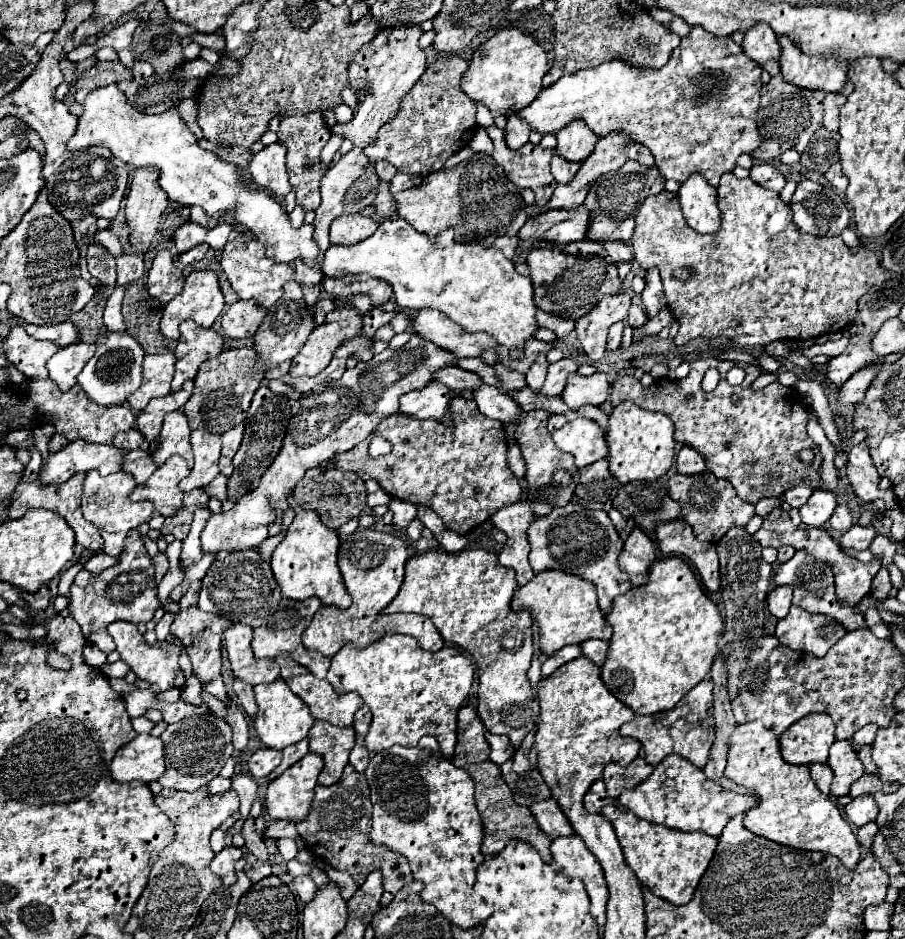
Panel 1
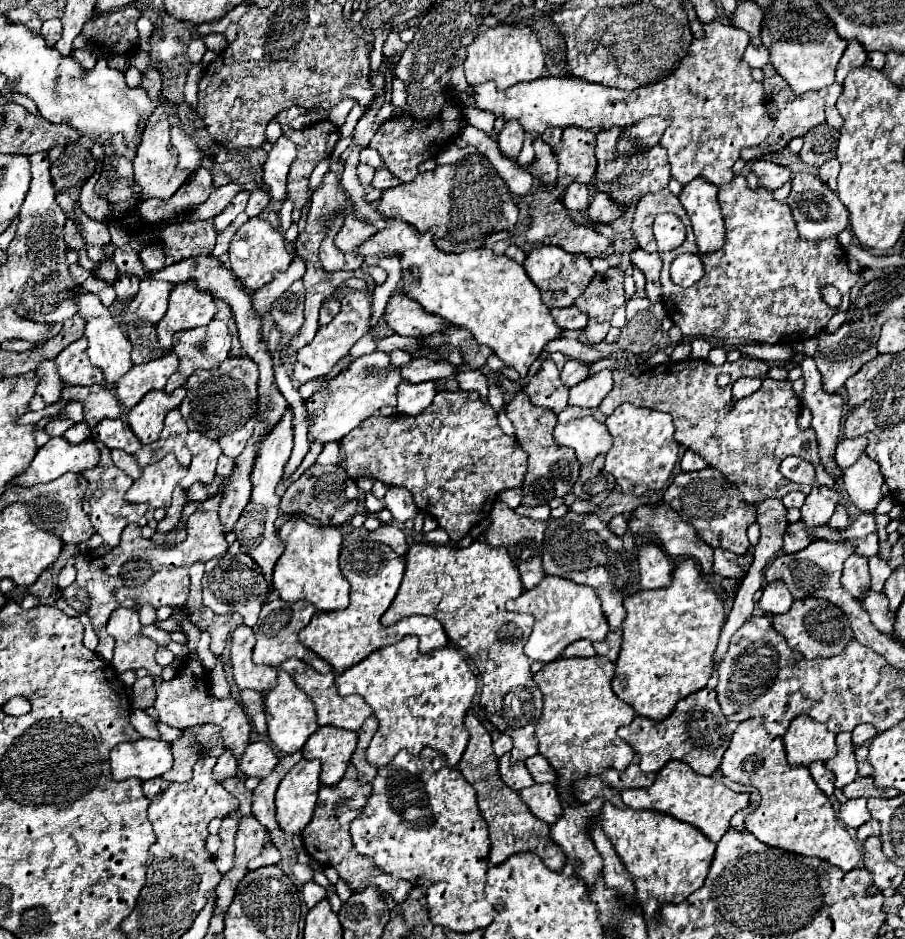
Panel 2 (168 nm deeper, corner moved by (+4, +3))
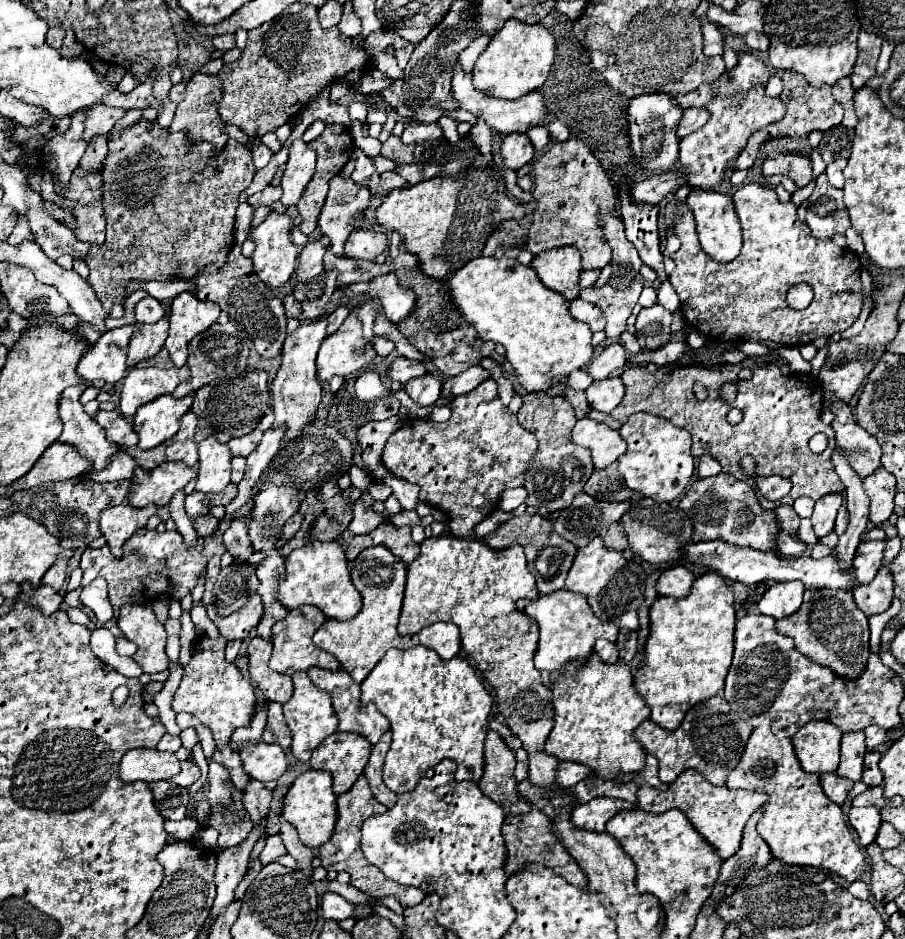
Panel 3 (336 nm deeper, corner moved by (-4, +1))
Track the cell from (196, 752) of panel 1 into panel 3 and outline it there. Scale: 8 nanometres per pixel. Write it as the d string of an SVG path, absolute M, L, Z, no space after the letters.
M186 760L186 762L182 762L180 774L176 774L176 776L172 778L172 782L178 784L178 786L188 788L188 786L192 786L198 778L200 778L200 768L198 768L196 764L192 764L190 760Z

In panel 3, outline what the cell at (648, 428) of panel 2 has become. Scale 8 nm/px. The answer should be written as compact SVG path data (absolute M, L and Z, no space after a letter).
M638 412L630 416L630 420L620 428L620 434L628 444L628 452L618 460L618 468L630 490L636 490L656 502L672 502L686 490L694 474L690 432L686 432L684 428L676 428L666 418Z

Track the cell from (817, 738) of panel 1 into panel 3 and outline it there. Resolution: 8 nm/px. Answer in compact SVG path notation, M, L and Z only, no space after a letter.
M814 720L792 738L796 756L806 772L836 772L840 760L842 730L832 722Z

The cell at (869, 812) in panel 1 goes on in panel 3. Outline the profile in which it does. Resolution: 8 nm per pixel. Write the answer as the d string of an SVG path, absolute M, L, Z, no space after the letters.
M870 806L870 808L852 808L850 814L848 814L848 818L850 818L852 828L860 836L860 844L862 846L870 846L876 840L878 828L882 824L880 810L874 808L874 806Z

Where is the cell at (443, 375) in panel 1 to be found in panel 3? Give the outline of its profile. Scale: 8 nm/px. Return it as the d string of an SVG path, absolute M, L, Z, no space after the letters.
M398 356L390 368L388 368L388 378L390 380L396 380L400 384L406 384L410 378L416 378L416 376L424 376L428 370L422 362L418 360L408 360L404 356Z

